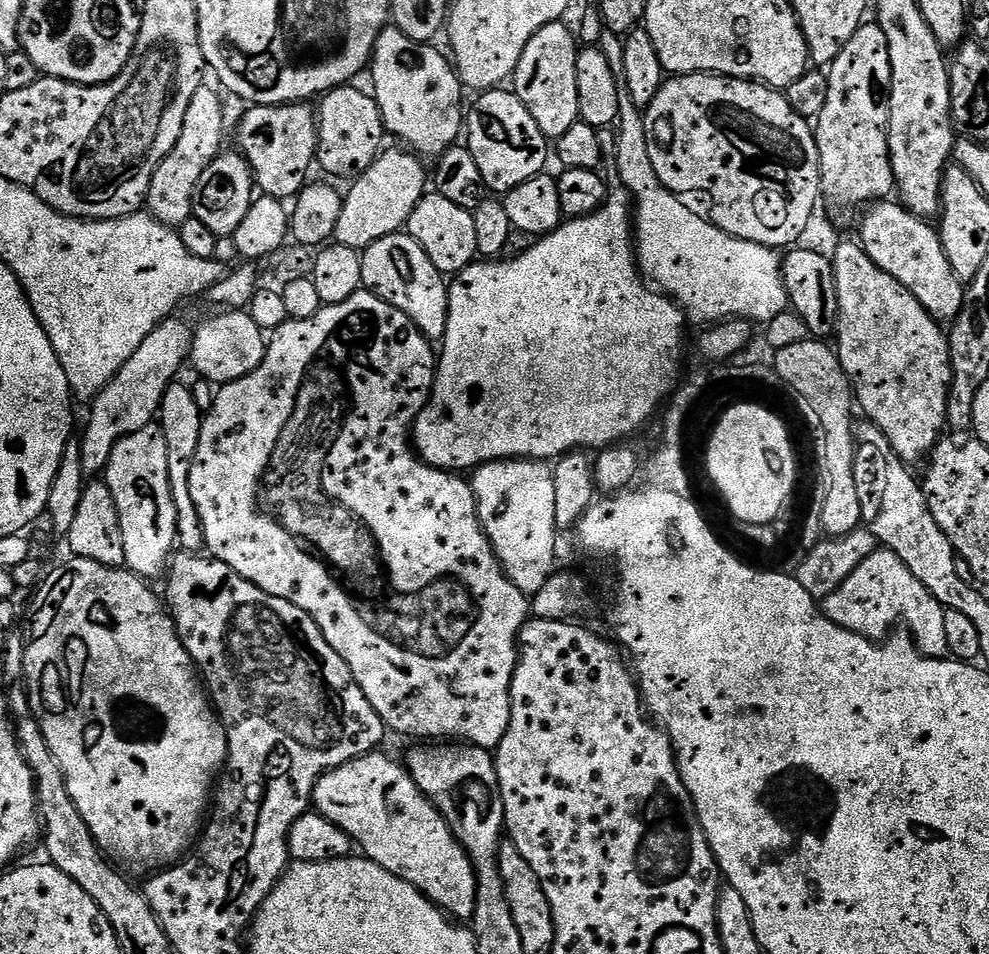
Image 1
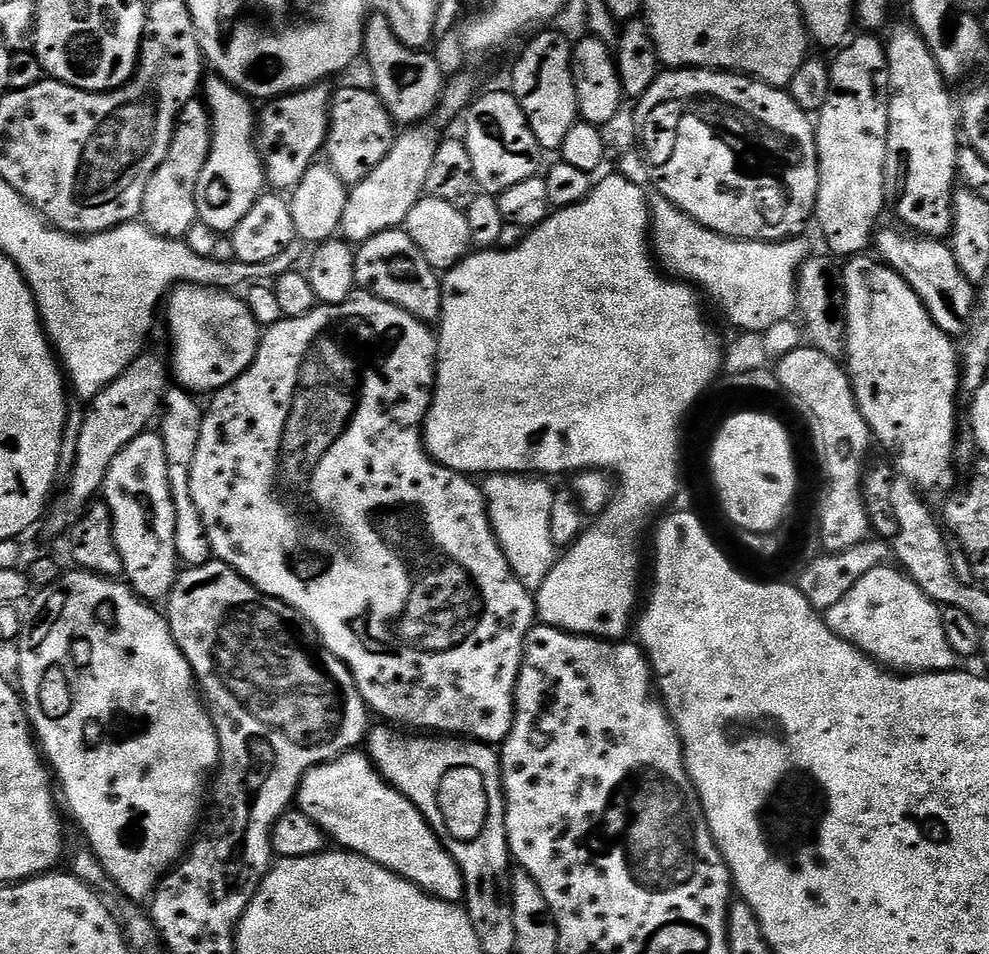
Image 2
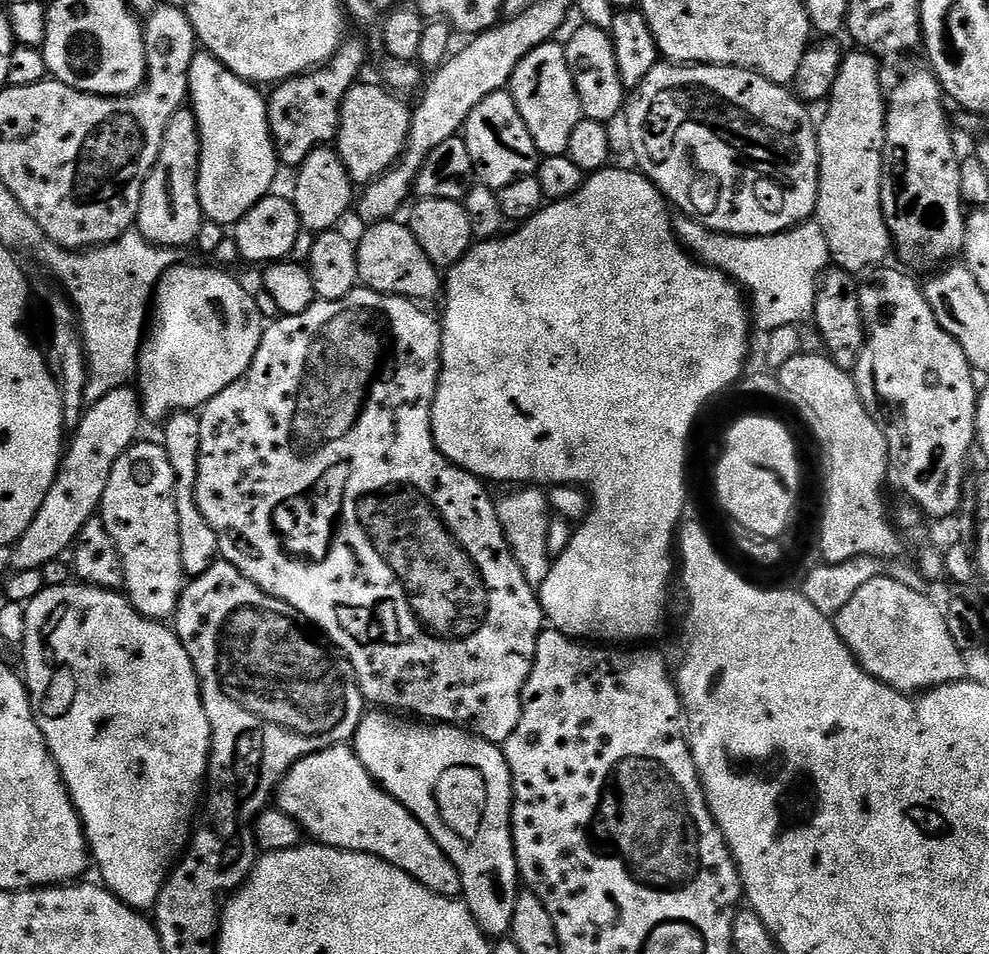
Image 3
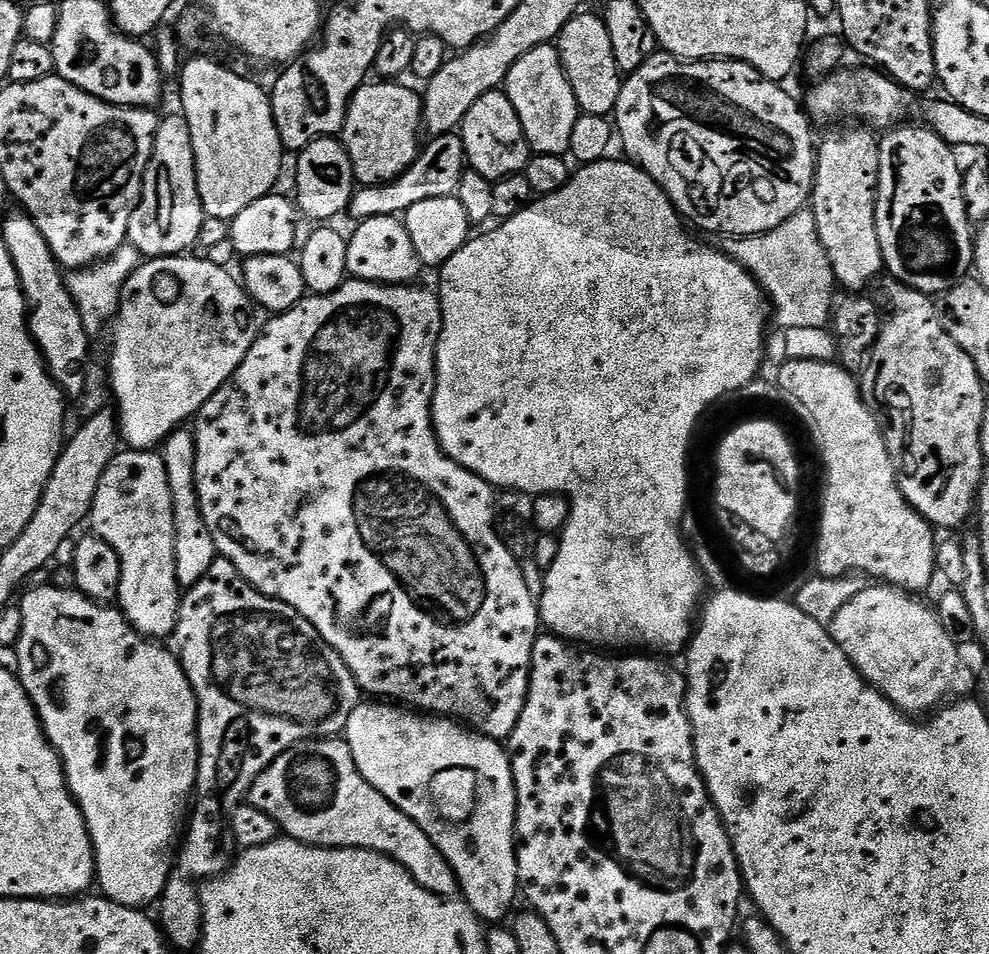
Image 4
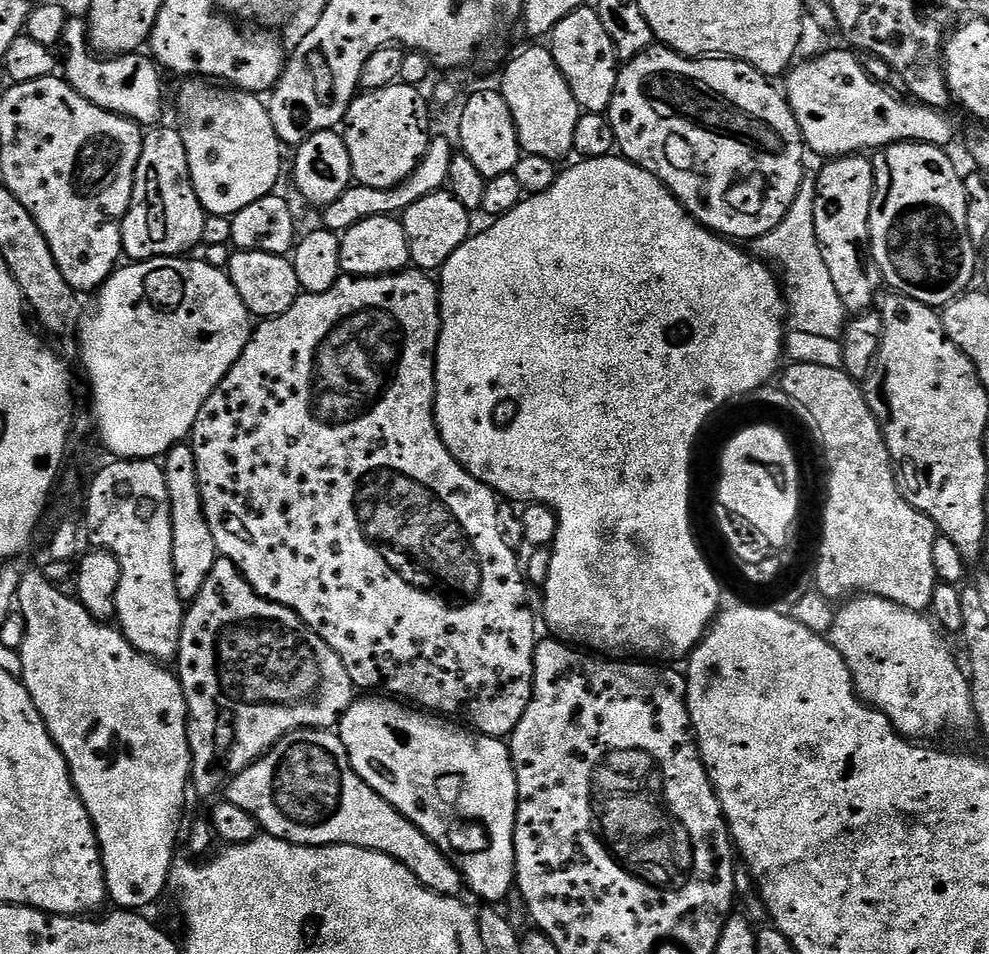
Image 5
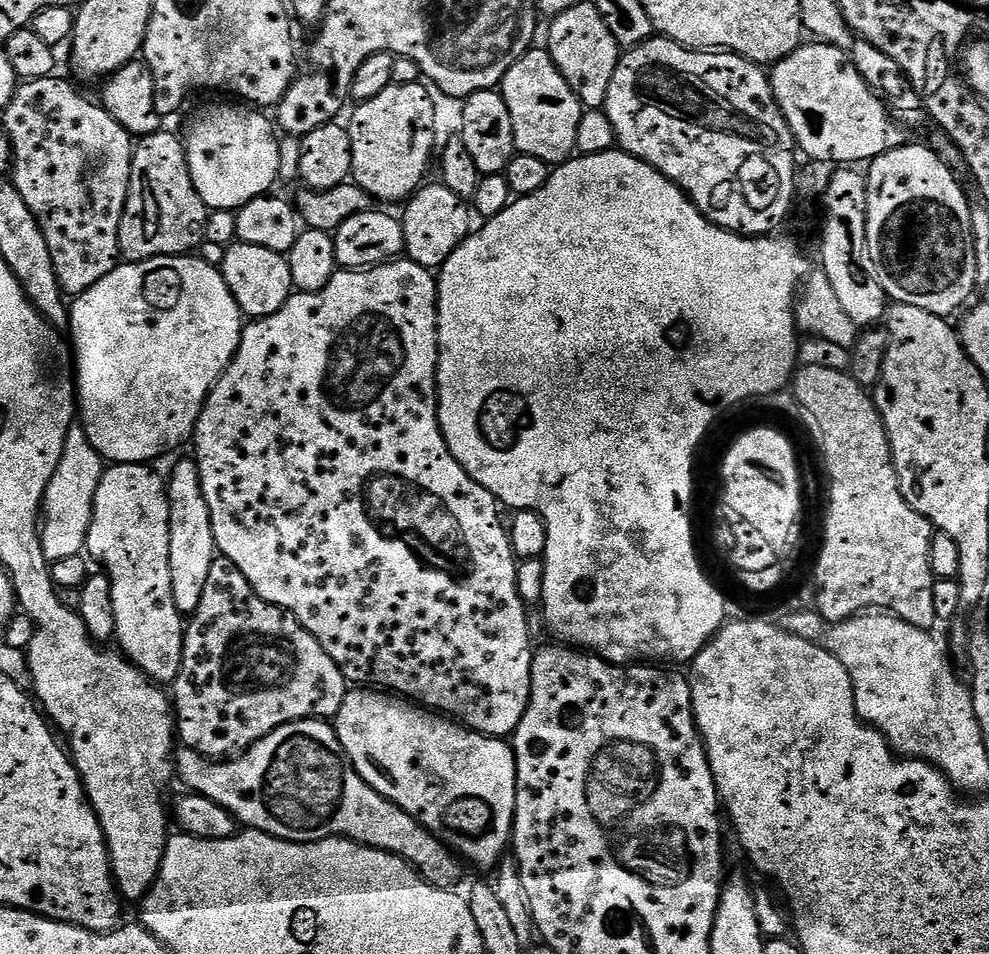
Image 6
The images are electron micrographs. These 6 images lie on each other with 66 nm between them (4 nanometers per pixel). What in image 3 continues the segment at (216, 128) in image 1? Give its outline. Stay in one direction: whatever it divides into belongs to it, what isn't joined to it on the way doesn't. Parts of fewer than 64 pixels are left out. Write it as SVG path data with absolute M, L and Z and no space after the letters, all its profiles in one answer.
M185 106L170 118L158 162L150 170L142 190L135 227L141 236L147 238L149 244L183 250L187 244L191 245L195 241L202 223L196 185L199 181L199 162L199 126L191 107Z

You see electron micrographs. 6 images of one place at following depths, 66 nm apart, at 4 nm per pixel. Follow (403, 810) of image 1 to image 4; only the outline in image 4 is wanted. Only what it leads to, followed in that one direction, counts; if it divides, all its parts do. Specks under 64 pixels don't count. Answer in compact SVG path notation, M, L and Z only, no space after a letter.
M343 739L313 740L309 743L299 745L299 747L291 752L279 756L254 782L250 793L250 802L258 810L270 814L270 818L274 818L274 822L280 827L281 833L283 833L287 839L297 840L303 844L312 844L315 848L365 848L371 852L380 852L383 856L391 856L393 860L397 860L426 891L433 892L436 896L445 898L455 897L457 893L460 892L460 883L454 874L454 870L450 866L450 862L446 862L446 858L434 846L434 842L430 842L430 838L427 834L425 834L405 812L398 810L398 806L391 804L381 792L374 790L374 786L370 786L370 782L366 782L362 778L362 774L354 762L354 754L350 754L350 746Z

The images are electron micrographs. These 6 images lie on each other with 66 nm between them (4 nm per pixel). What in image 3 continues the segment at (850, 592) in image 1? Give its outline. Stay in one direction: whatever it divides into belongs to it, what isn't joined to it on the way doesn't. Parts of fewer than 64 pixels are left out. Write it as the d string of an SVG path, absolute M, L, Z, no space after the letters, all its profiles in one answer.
M876 577L866 583L854 595L854 598L842 607L834 617L836 633L849 648L856 660L874 679L882 681L886 686L905 694L919 694L930 688L943 684L956 684L959 680L969 679L969 657L954 646L954 638L950 638L950 630L946 630L946 618L941 605L932 601L931 595L923 596L901 583L888 577Z

